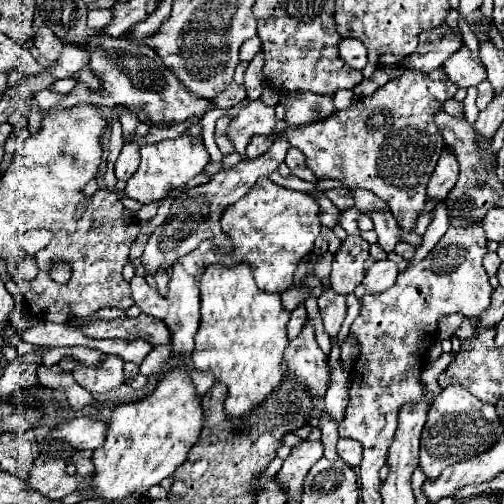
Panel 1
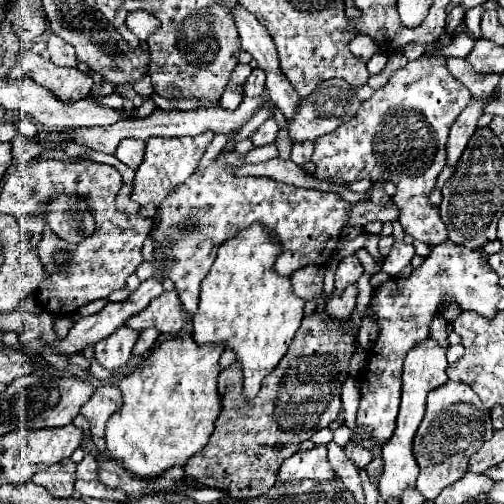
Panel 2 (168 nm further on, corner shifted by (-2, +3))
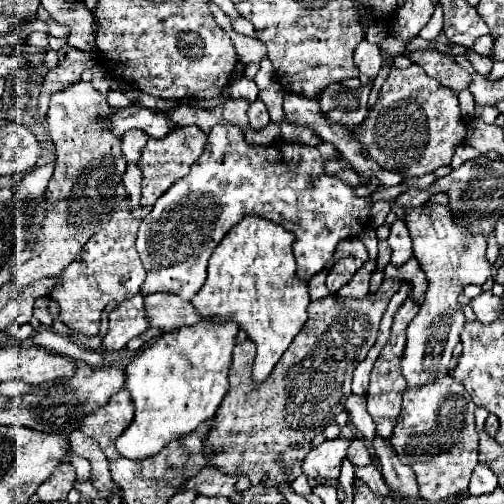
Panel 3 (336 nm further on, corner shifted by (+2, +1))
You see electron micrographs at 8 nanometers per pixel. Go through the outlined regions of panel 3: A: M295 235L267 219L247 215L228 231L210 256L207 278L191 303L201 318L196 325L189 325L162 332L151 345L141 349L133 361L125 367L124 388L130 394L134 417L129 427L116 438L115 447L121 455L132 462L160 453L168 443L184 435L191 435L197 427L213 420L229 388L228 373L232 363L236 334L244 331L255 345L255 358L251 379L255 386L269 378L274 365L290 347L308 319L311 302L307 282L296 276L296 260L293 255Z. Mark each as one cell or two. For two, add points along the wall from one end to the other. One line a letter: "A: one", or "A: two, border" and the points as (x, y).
A: two, border (201, 320), (229, 319), (235, 322), (239, 329)

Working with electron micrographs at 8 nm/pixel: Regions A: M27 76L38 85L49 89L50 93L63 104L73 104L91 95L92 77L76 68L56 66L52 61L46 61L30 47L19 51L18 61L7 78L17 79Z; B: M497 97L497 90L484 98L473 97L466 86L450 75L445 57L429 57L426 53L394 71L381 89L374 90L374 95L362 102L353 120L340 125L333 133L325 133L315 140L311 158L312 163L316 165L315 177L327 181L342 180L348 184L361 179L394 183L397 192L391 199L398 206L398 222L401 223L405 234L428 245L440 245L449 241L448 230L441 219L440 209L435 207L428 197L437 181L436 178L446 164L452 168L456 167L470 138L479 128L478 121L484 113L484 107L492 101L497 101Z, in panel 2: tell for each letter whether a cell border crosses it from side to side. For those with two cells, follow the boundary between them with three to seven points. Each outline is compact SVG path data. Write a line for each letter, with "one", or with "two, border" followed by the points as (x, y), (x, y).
A: one
B: two, border (472, 95), (469, 103), (459, 113), (449, 129), (445, 147), (447, 163)

